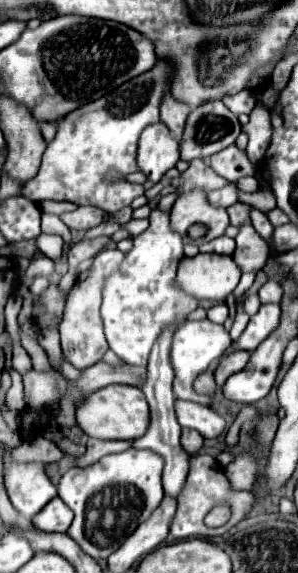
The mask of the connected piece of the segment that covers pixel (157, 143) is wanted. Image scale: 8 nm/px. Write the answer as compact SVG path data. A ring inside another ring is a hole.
M163 122L143 130L137 162L151 182L159 182L161 176L179 162L179 142L169 134L169 128Z

